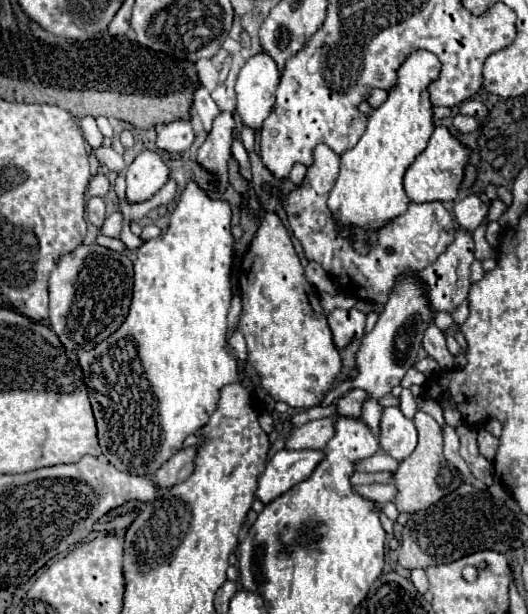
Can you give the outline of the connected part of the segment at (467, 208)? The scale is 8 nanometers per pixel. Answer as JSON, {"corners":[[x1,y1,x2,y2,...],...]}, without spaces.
{"corners":[[476,194,466,196,464,200,456,202,456,206,454,206,454,216,462,230,474,232,486,218,486,214,488,214,488,204,484,204]]}

